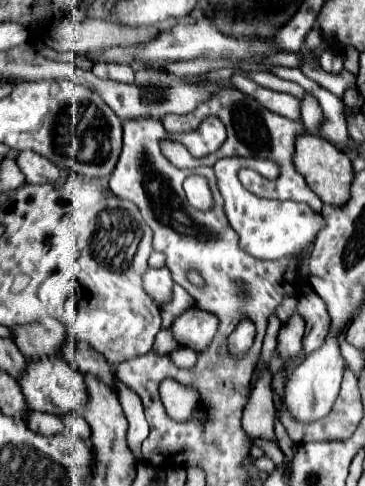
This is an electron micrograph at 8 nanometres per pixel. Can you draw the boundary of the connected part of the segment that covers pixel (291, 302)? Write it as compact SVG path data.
M286 297L286 299L282 301L282 305L276 309L276 315L280 317L280 321L286 321L286 319L290 319L290 315L294 313L294 307L296 307L296 303L298 303L298 299L296 299L296 297Z

